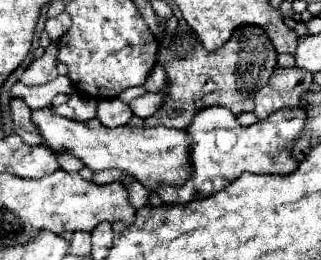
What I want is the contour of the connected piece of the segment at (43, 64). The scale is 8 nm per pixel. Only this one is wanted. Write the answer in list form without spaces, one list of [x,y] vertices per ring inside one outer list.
[[[57,45],[49,47],[41,59],[35,59],[21,75],[25,85],[45,85],[57,77]]]

